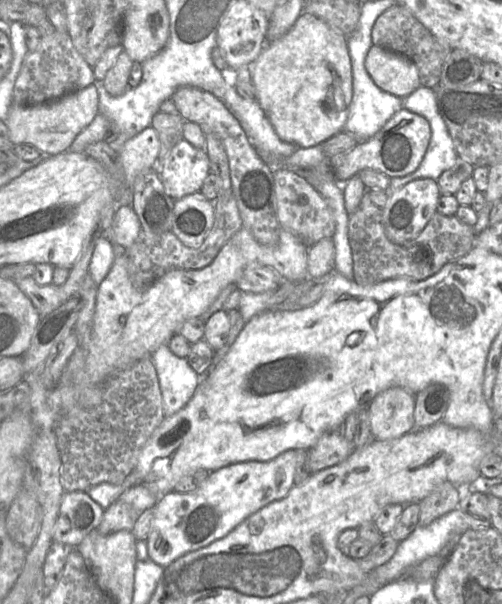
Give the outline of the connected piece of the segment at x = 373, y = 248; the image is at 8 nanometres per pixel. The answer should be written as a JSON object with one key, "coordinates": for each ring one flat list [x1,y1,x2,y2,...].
{"coordinates":[[363,169,358,173,367,190,358,208,349,215,348,237,353,259,353,281,361,286,374,285,395,278,424,280,441,270,451,261,465,256,474,247,473,226,461,222,456,215,436,212,424,229,412,240,402,244,391,242,384,230,382,209,370,199,368,190,389,189,390,177,373,170]]}

